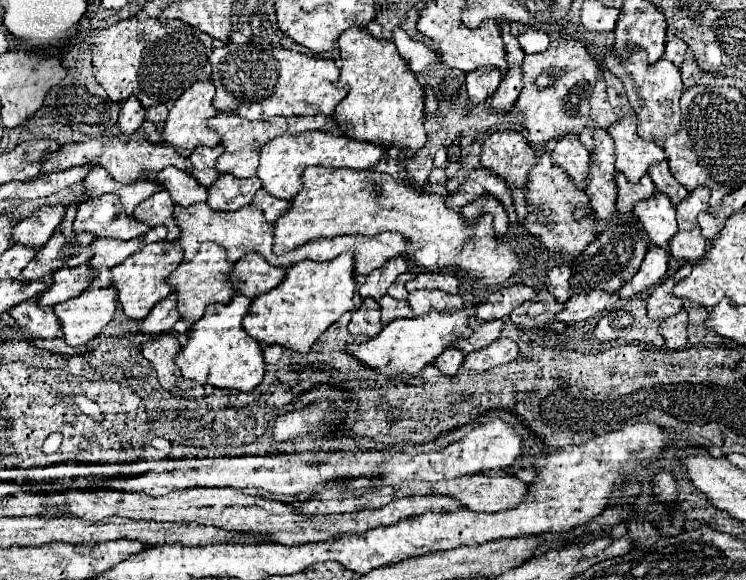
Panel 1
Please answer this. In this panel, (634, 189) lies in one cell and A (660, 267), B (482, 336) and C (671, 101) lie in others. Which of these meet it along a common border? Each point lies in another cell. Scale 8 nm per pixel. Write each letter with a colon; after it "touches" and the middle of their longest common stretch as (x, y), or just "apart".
A: apart
B: apart
C: apart

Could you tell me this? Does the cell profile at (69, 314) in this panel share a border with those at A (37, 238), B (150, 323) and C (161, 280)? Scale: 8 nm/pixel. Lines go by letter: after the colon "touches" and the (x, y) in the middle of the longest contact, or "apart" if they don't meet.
A: apart
B: apart
C: touches (117, 292)

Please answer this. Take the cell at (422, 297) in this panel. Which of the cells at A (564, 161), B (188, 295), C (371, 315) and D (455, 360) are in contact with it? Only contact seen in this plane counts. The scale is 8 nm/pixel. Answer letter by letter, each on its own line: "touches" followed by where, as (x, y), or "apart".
A: apart
B: apart
C: apart
D: apart

